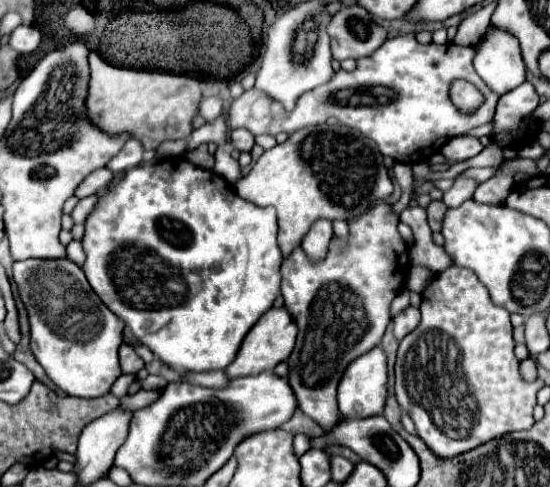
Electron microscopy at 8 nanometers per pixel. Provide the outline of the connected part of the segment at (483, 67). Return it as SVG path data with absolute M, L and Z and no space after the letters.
M490 26L478 44L474 68L496 94L506 94L506 90L512 90L526 80L518 38L498 26Z

